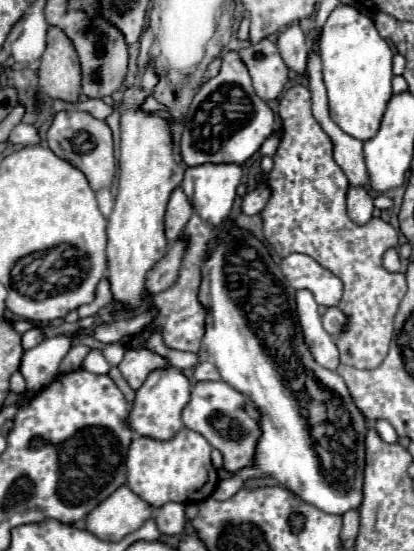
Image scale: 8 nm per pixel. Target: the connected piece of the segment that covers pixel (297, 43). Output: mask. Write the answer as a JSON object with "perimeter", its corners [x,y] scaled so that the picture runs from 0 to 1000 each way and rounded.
{"perimeter":[[[708,44],[688,54],[674,58],[674,73],[669,73],[669,87],[688,109],[688,116],[713,127],[727,138],[742,138],[742,73],[732,54],[722,51],[722,44]]]}

